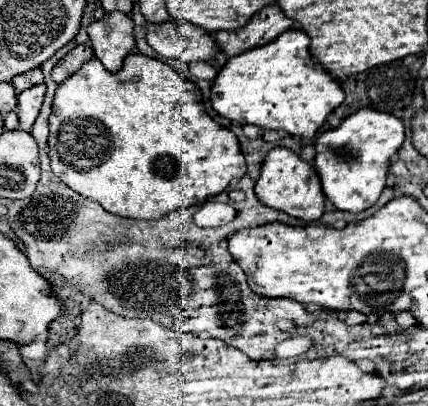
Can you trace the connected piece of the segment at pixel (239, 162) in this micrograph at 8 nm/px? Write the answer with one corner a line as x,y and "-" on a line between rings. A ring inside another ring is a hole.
129,53
125,57
125,63
119,71
111,73
103,67
103,63
99,63
97,59
91,59
89,63
85,63
77,73
73,73
67,81
63,81
57,91
55,91
55,99
53,99
53,113
49,117
49,159
51,159
51,169
53,173
63,179
75,193
97,201
105,211
119,215
119,217
131,217
131,219
161,219
171,211
177,209
185,209
185,207
193,207
199,205
203,199
221,193
233,179
241,179
247,171
245,167
245,157
239,149
239,141
235,137
233,131
221,127
219,123
215,123
203,109
201,101
197,99
197,89
191,81
183,79
177,75
177,71
173,67
169,67
167,63
159,61
159,59
151,59
145,57
141,53

